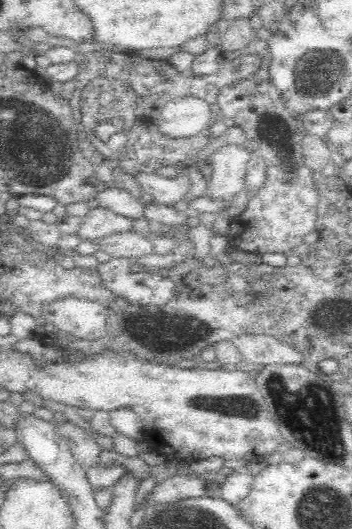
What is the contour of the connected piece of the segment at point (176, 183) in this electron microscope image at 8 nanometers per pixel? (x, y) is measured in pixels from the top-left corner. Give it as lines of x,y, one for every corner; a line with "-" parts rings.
141,171
132,174
135,183
145,190
147,198
160,204
171,206
171,200
181,198
187,194
187,180
183,182
181,178
171,180
171,176
160,175
159,171
147,172

